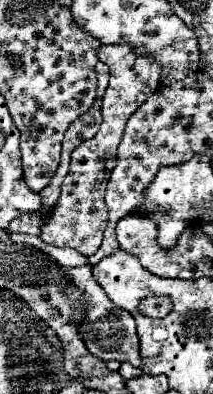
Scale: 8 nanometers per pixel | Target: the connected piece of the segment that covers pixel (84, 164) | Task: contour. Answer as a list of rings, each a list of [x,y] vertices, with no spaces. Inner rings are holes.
[[[115,43],[115,45],[101,45],[97,53],[99,61],[109,67],[111,81],[109,87],[103,95],[103,123],[99,133],[81,143],[71,157],[71,169],[65,177],[67,187],[63,187],[63,193],[53,207],[49,221],[41,227],[41,239],[49,245],[55,247],[73,247],[81,251],[83,255],[93,255],[101,247],[103,231],[107,225],[107,205],[105,205],[105,189],[109,175],[115,167],[117,159],[117,147],[123,139],[125,125],[129,117],[149,99],[151,93],[157,91],[159,87],[159,73],[161,73],[161,63],[147,53],[135,53],[129,43]]]

